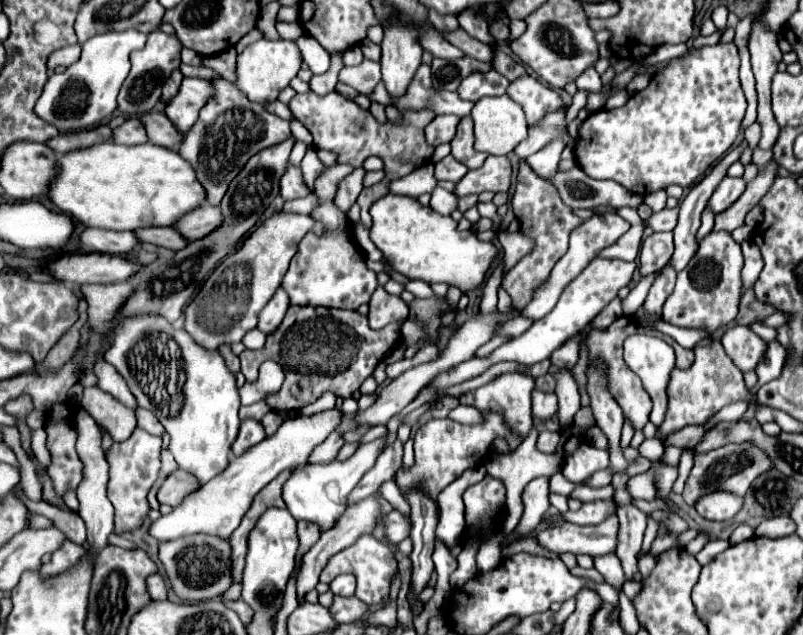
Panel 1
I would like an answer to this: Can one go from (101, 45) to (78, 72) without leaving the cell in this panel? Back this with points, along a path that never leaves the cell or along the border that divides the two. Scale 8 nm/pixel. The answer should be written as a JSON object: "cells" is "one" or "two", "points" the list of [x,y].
{"cells":"one","points":[[90,74]]}

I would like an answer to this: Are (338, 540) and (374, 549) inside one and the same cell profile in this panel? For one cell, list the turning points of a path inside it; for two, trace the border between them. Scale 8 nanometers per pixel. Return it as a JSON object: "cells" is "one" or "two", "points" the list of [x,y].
{"cells":"two","points":[[319,581],[322,570],[326,567],[328,560],[334,557],[334,554],[338,554],[338,552],[353,546],[359,540],[359,537],[373,535]]}

